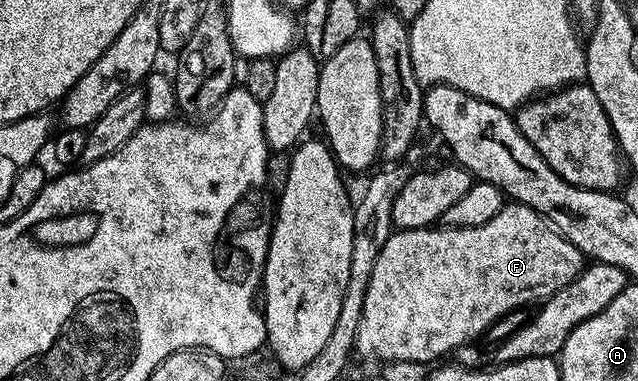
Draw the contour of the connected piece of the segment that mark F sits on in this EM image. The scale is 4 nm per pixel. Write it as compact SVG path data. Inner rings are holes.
M508 201L493 216L493 220L485 220L480 226L456 226L454 228L424 228L421 230L396 229L388 236L376 264L373 265L372 276L369 277L368 291L365 292L364 310L361 312L360 326L357 328L354 353L363 358L372 358L375 362L431 362L434 358L443 358L447 353L458 351L459 347L473 341L490 331L498 318L506 316L510 310L518 306L527 306L530 302L538 303L546 300L550 294L556 294L565 284L569 284L579 275L585 265L583 253L565 236L560 234L547 219L539 215L533 208L523 206L519 202Z

